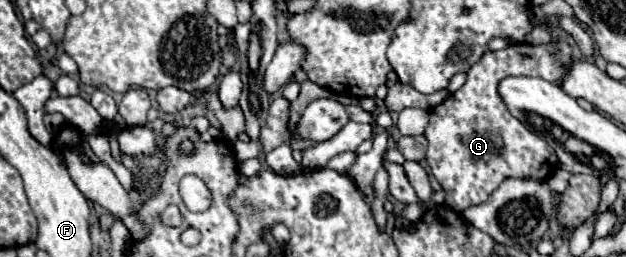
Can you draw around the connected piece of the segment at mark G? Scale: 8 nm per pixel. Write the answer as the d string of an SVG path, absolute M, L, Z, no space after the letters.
M521 42L499 52L485 52L481 60L469 68L467 82L431 110L425 128L427 164L437 182L447 190L447 206L463 212L473 204L481 204L509 176L543 180L555 174L555 150L505 110L497 94L497 82L505 76L525 74L559 84L557 78L561 78L561 62L565 62L565 58L571 58L571 46L565 42L543 46Z

